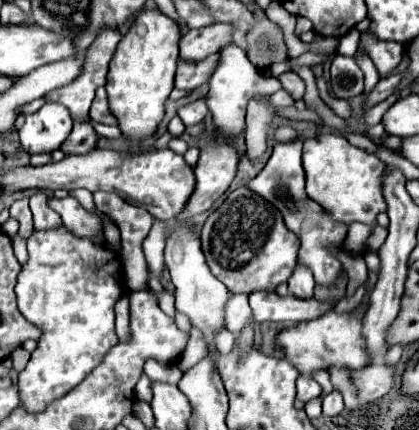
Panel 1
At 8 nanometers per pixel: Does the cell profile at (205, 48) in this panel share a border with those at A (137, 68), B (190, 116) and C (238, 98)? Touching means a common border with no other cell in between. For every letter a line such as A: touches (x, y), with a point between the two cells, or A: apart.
A: touches (178, 47)
B: apart
C: touches (226, 47)

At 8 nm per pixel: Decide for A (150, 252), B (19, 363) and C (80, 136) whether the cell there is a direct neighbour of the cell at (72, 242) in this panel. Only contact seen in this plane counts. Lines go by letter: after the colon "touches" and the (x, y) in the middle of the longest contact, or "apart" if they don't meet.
A: apart
B: touches (26, 363)
C: apart

